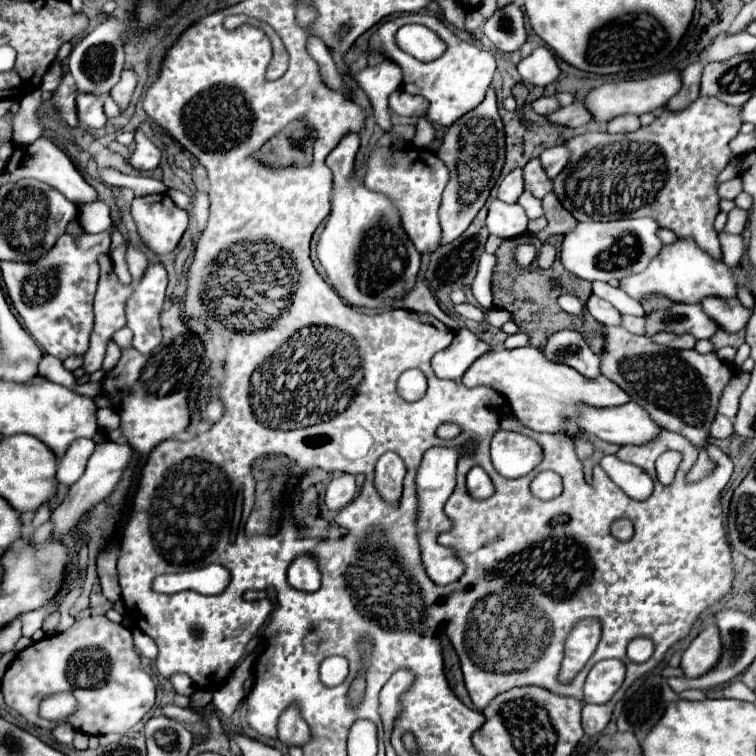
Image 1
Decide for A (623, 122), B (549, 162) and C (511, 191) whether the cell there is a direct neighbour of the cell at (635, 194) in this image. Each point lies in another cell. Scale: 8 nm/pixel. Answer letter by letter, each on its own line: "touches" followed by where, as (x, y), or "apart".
A: touches (623, 133)
B: touches (562, 167)
C: touches (523, 178)

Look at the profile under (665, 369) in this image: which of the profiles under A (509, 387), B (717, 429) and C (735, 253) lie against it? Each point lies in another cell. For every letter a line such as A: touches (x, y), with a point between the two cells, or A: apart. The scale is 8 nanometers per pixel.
A: touches (616, 384)
B: touches (710, 425)
C: apart

